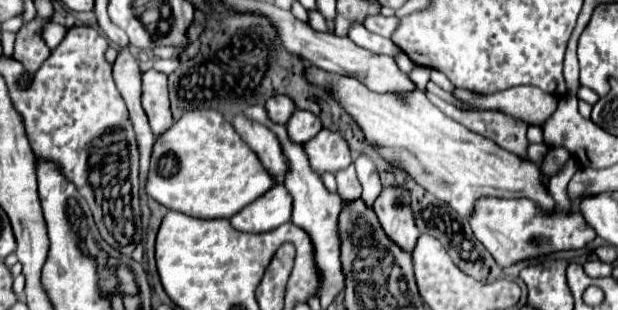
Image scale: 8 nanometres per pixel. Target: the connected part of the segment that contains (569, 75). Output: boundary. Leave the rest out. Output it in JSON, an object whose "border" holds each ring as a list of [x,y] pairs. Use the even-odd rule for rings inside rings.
{"border":[[[568,43],[566,49],[566,59],[564,59],[564,79],[568,85],[568,93],[576,95],[578,93],[578,59],[576,59],[576,43]]]}

